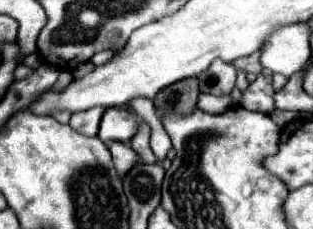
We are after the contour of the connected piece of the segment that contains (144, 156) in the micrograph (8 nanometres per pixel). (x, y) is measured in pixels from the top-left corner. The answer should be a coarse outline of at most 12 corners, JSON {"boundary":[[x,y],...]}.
{"boundary":[[141,123],[131,147],[145,163],[155,163],[149,147],[149,125]]}

